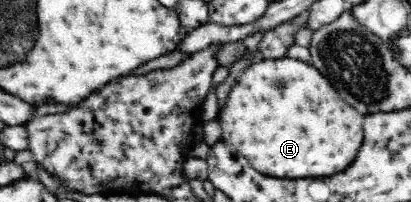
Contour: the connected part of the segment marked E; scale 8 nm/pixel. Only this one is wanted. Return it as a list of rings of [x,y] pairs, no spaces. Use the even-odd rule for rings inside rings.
[[[289,57],[276,58],[276,59],[264,59],[260,58],[260,61],[252,63],[247,66],[237,77],[232,86],[232,90],[226,99],[224,106],[222,106],[221,115],[218,117],[219,125],[221,126],[222,136],[224,140],[228,140],[242,156],[248,158],[250,166],[254,170],[258,170],[260,174],[264,176],[272,176],[272,178],[288,178],[288,180],[294,180],[294,178],[318,178],[318,176],[332,176],[336,172],[344,172],[356,158],[362,142],[364,142],[364,130],[362,130],[362,124],[364,124],[364,116],[360,112],[356,112],[352,106],[348,106],[340,94],[332,88],[332,84],[316,70],[312,65],[308,65],[302,61],[298,61]]]

